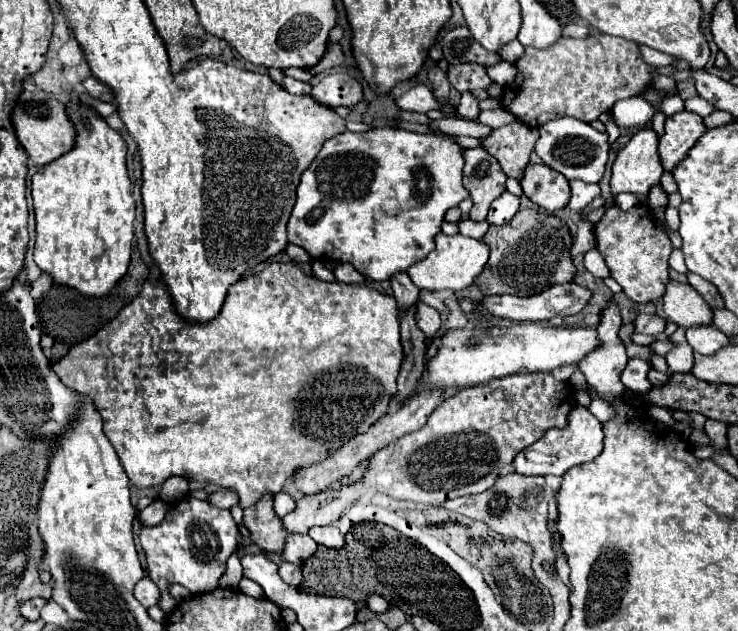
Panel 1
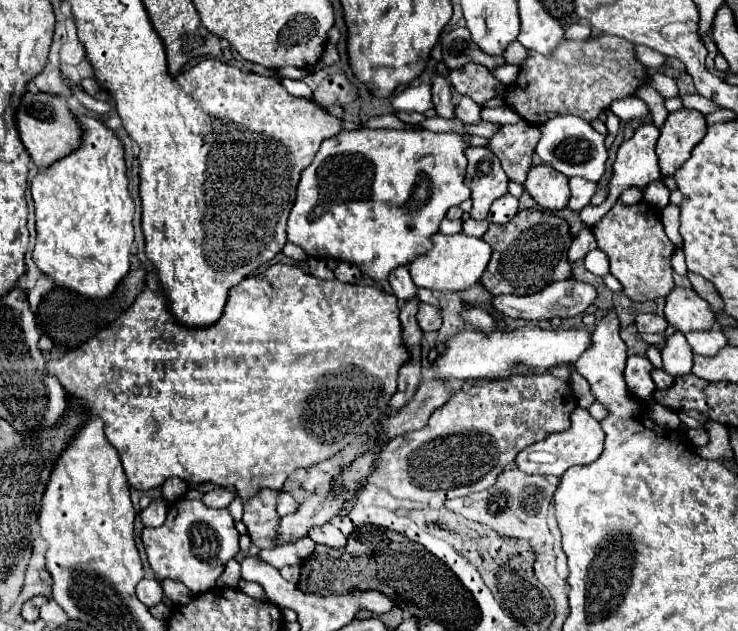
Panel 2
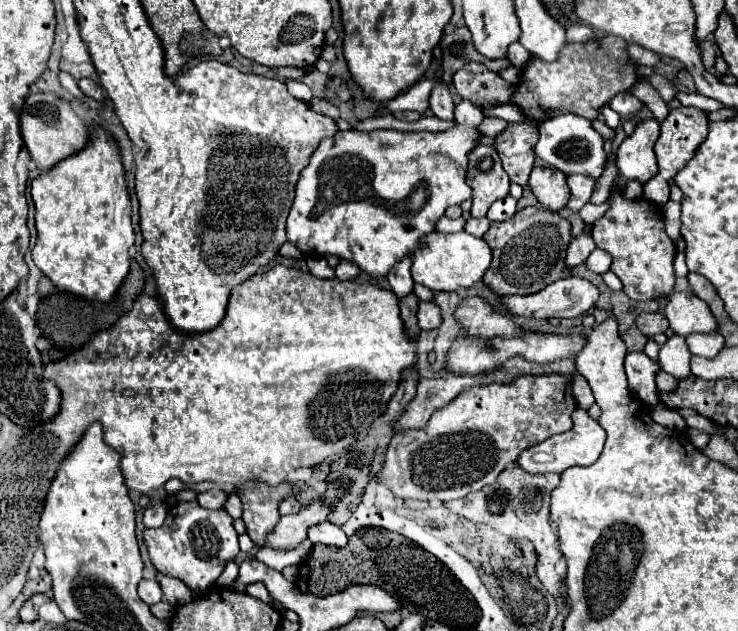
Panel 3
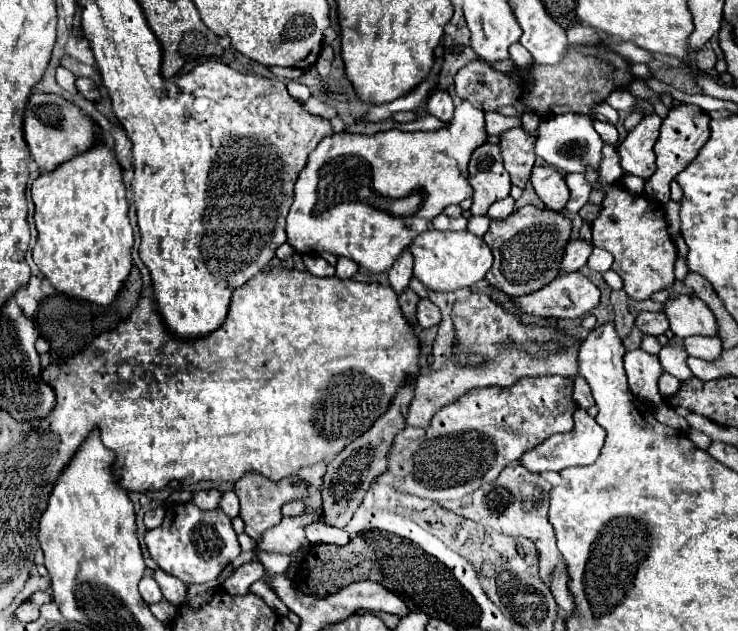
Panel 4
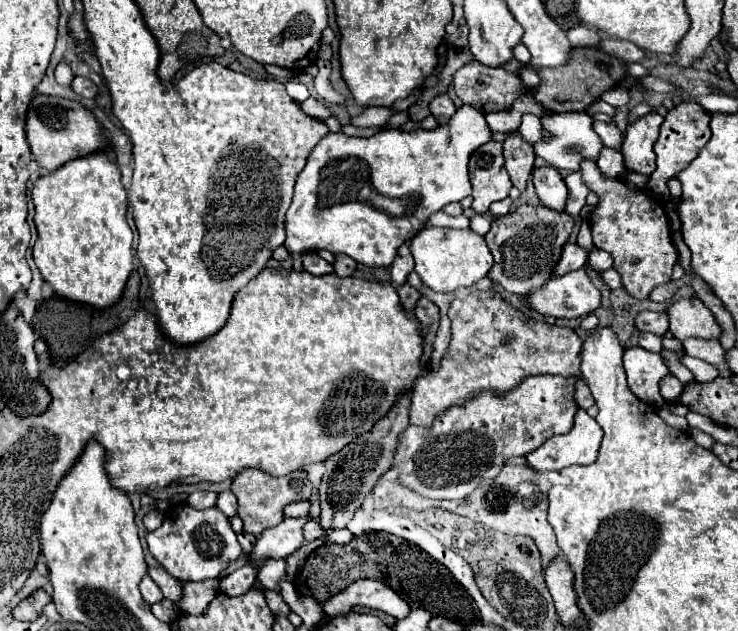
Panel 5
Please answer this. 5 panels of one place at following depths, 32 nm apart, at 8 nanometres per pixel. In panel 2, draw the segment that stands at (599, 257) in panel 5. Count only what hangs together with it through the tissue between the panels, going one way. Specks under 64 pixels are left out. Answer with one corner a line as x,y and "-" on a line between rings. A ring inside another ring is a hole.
600,250
588,252
586,258
584,258
584,264
586,264
586,268
590,268
590,272
596,274
596,276
606,276
606,274
608,274
608,258
606,258

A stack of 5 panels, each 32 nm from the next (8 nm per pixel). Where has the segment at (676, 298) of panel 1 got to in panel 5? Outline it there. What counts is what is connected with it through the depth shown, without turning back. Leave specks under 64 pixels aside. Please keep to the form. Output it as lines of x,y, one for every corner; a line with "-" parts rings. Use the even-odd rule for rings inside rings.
680,298
668,302
670,332
678,340
686,338
720,338
720,326
700,298

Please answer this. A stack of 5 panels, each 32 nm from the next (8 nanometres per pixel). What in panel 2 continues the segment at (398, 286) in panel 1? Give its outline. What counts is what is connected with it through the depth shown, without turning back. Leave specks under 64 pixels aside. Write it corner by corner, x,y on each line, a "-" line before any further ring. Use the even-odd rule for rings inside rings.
400,268
398,272
392,272
388,276
390,280
390,286
394,290
394,296
400,300
400,302
406,302
406,300
412,300
416,294
418,294
418,288
412,284
412,278
408,274
408,268

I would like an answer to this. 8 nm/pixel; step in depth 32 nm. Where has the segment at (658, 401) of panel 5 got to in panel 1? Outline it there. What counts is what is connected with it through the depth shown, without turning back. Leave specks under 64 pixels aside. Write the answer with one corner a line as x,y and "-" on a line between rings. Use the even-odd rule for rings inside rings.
638,358
628,360
624,372
620,374
620,380
622,380
622,384
624,384
626,388
644,394
644,392
648,392
648,390
652,388
652,384
650,384
648,378
646,378
648,370
650,370
650,366
648,366
644,360
638,360

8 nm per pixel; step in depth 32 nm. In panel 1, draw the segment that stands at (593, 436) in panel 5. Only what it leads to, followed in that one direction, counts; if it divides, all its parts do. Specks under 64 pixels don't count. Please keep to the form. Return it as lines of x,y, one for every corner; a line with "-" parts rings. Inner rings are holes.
574,406
568,414
568,424
564,428
550,428
538,442
524,448
512,462
514,472
522,476
564,476
572,466
594,460
602,452
602,422
584,406

